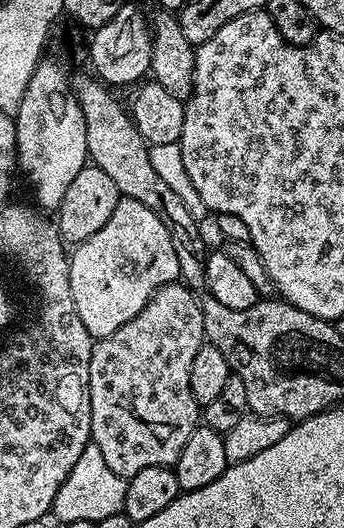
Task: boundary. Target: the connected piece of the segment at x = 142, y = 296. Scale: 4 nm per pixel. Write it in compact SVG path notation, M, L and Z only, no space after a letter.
M122 198L116 205L112 217L108 217L104 229L92 233L88 241L77 244L69 252L70 288L72 301L76 305L76 313L80 321L84 321L84 329L88 329L91 340L97 341L116 333L120 325L132 321L144 305L157 293L160 288L169 283L179 282L182 270L180 261L176 261L176 249L172 245L172 237L168 229L164 229L164 221L148 209L148 205L140 205L135 199Z

